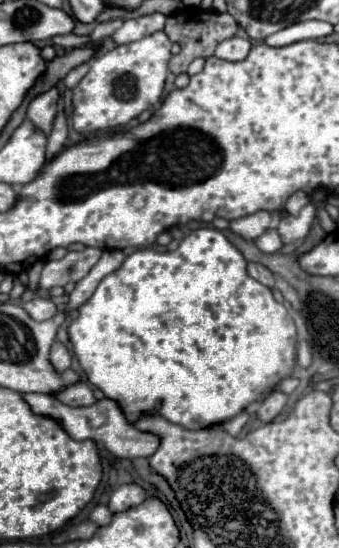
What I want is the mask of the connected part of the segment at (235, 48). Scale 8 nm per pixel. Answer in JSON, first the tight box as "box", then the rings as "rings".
{"box":[215,37,251,61],"rings":[[[231,37],[231,39],[225,39],[225,41],[221,41],[217,45],[215,57],[225,59],[225,61],[243,61],[249,55],[249,49],[251,49],[251,41],[249,39]]]}

